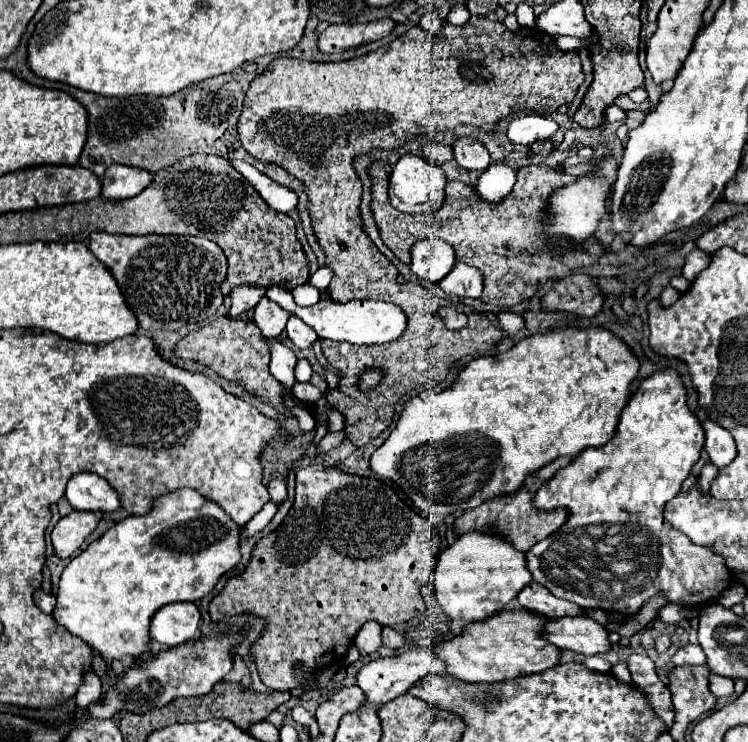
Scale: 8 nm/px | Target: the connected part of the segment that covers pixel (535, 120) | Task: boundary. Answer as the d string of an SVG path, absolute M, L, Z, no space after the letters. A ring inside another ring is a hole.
M527 114L527 116L515 118L509 124L507 136L515 144L533 144L537 140L549 140L557 130L559 130L559 124L549 120L547 116Z

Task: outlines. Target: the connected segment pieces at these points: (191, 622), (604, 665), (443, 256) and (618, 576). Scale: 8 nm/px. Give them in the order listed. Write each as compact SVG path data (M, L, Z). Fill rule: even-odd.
M193 602L167 604L153 616L151 638L173 648L195 640L199 622L201 614Z
M588 656L584 659L583 663L587 668L593 671L598 671L601 673L607 673L611 669L611 664L605 660L602 656Z
M425 238L411 248L411 272L437 284L455 266L455 250L441 238Z
M661 370L645 378L623 408L615 436L601 448L589 448L581 452L581 456L577 456L569 466L561 468L535 492L533 504L539 510L555 510L565 506L569 516L567 522L559 528L559 534L547 536L525 554L533 580L545 586L557 598L575 602L589 610L611 610L623 616L635 616L653 596L663 596L667 602L675 604L689 604L691 608L703 608L715 602L719 594L731 586L731 574L725 570L725 566L721 566L721 558L713 558L709 550L693 544L685 534L675 530L667 534L667 522L663 518L665 502L677 496L683 480L699 460L705 444L703 440L703 426L687 408L687 394L679 372ZM611 580L623 580L627 588L611 590Z

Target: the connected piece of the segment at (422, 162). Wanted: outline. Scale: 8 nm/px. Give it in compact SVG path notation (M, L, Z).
M405 154L393 166L389 176L389 200L391 204L405 214L421 214L421 212L437 212L445 200L445 184L447 178L443 170L423 156Z

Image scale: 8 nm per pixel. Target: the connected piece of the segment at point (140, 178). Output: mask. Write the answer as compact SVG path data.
M111 164L109 170L105 170L105 182L101 180L101 192L109 200L125 200L141 194L145 186L153 180L153 174L141 168L129 168L123 164Z

